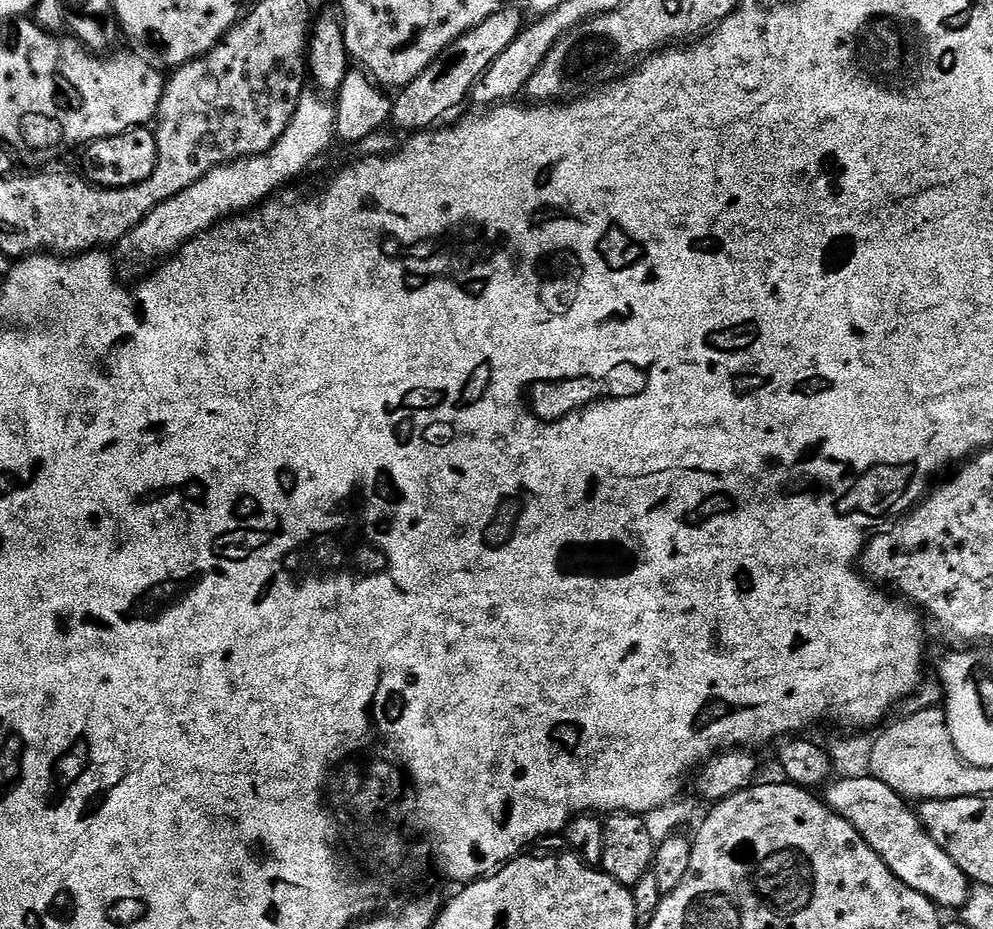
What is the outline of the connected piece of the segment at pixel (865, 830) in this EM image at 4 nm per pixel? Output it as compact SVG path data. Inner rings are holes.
M844 774L841 780L833 779L822 788L822 799L834 814L841 816L858 834L862 834L869 846L890 866L890 870L899 880L906 882L910 890L918 890L927 900L941 909L964 907L968 897L970 881L966 873L958 870L954 858L930 838L928 831L922 826L917 809L903 796L899 796L886 782L872 775L854 778Z

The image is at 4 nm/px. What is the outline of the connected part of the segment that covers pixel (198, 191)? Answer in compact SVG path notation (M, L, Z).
M305 91L294 110L294 118L290 118L290 126L286 126L282 138L278 138L278 142L274 142L274 146L270 146L270 150L266 150L257 156L244 156L241 160L218 166L214 170L210 170L210 174L198 178L198 182L194 182L194 186L186 186L186 190L182 190L182 194L174 194L174 198L162 202L154 211L146 214L146 218L134 231L128 233L120 241L119 251L124 251L128 256L137 256L140 260L163 261L173 252L177 252L183 244L193 240L195 236L201 236L203 232L208 232L221 220L227 220L233 214L243 214L263 204L265 200L274 196L280 189L291 185L288 183L291 180L298 179L327 150L328 143L334 140L335 131L336 110L333 101L315 91Z

